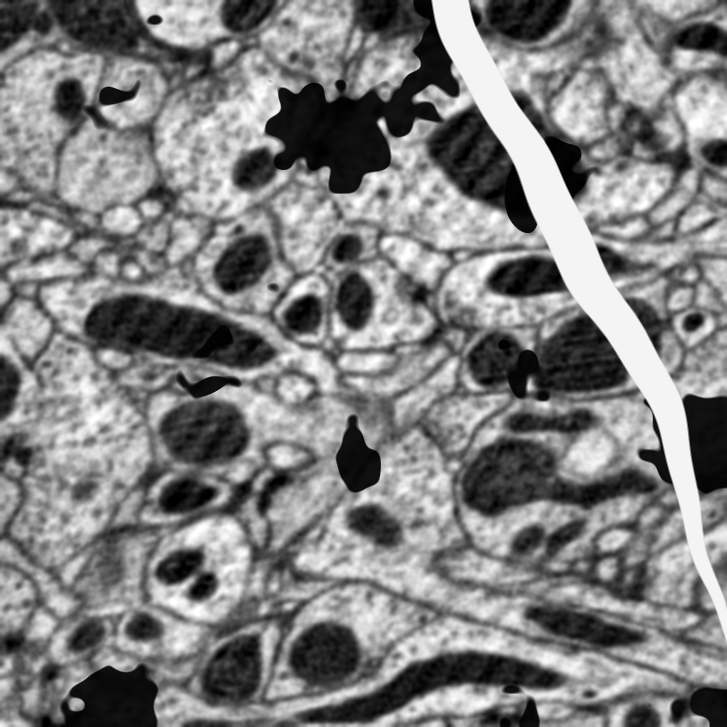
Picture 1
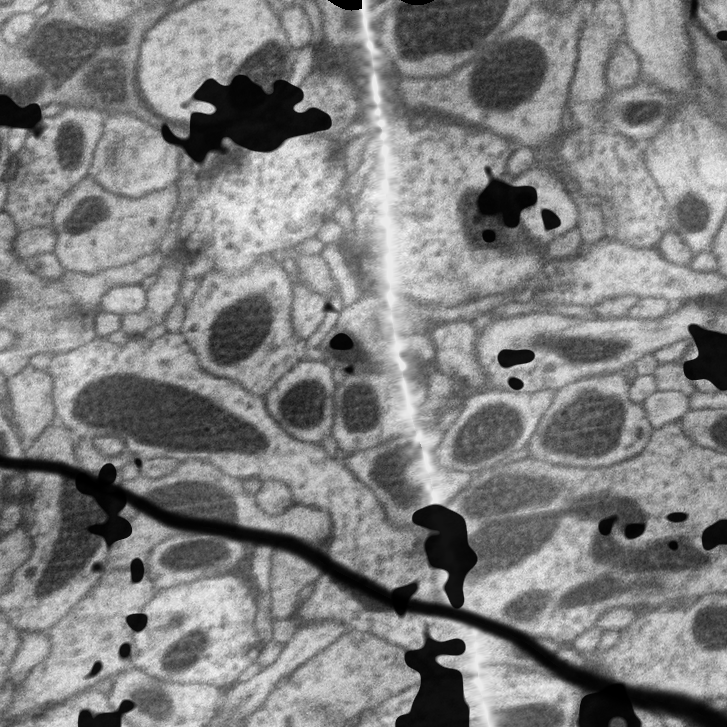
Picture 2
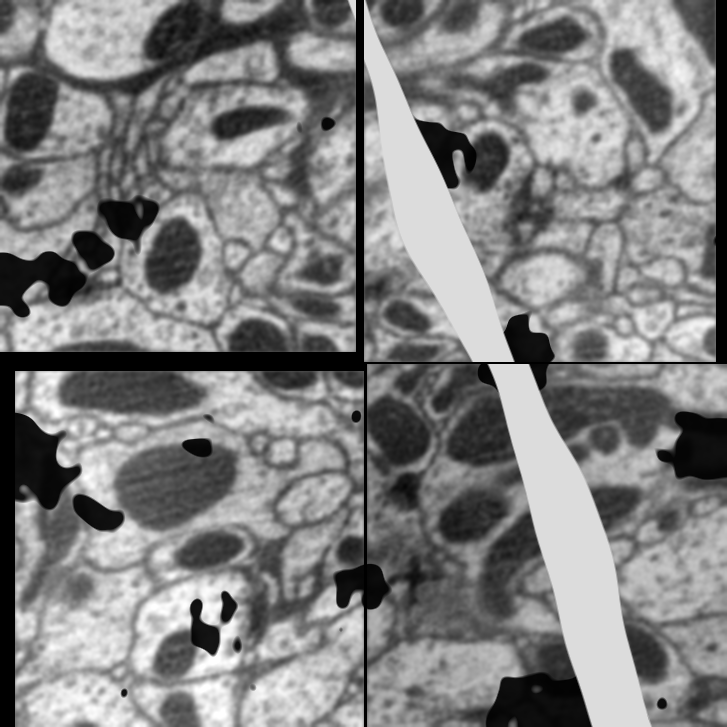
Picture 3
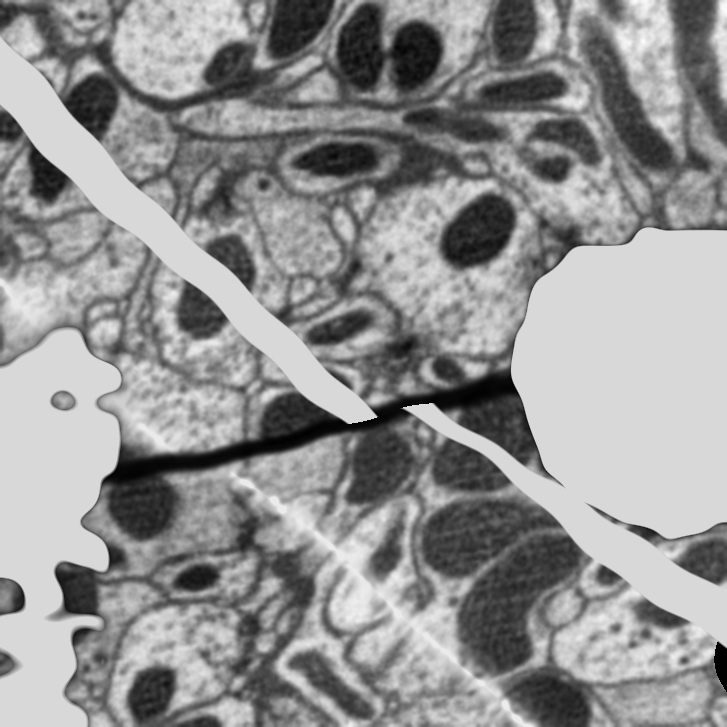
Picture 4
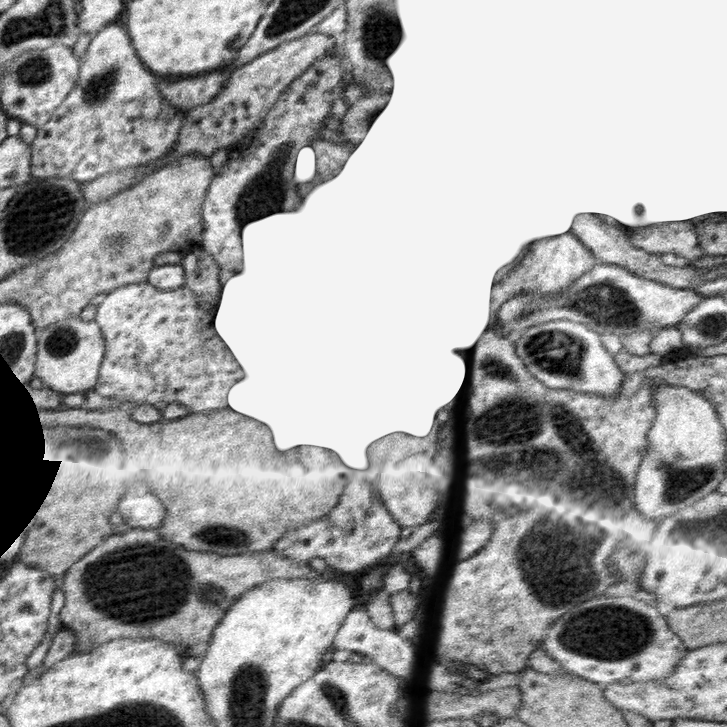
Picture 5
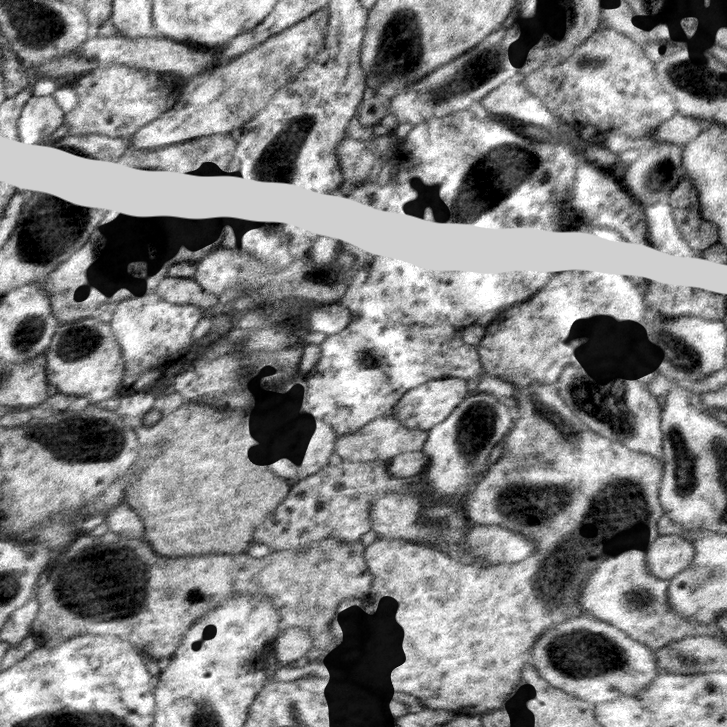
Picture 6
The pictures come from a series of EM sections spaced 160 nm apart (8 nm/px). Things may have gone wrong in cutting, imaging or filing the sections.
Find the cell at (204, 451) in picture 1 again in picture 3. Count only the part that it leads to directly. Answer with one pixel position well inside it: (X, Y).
(196, 476)

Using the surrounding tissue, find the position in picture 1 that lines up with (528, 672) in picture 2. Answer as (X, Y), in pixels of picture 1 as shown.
(536, 633)

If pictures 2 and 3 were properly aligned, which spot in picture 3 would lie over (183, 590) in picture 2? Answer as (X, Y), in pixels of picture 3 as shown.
(175, 584)

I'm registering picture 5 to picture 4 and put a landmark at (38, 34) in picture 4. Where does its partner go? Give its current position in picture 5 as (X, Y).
(45, 26)

